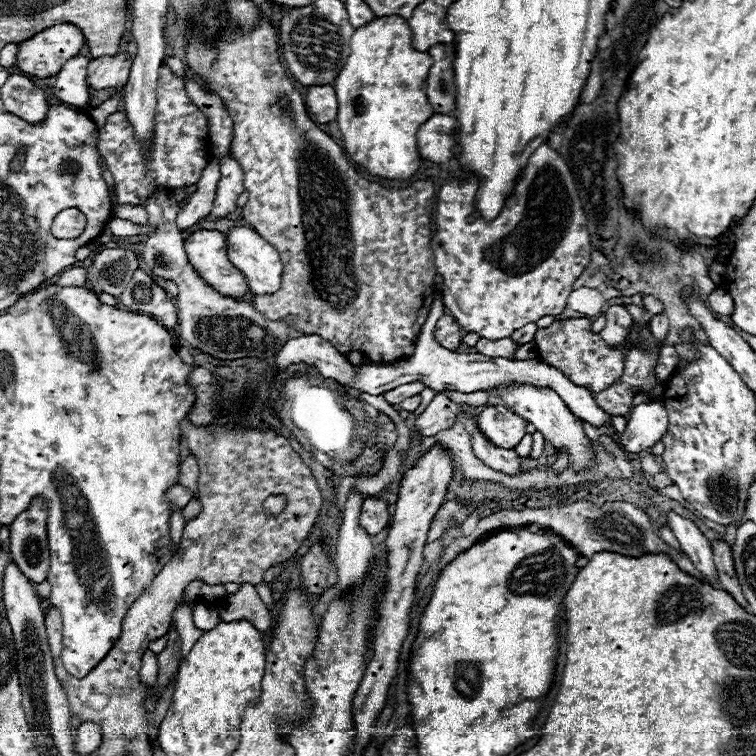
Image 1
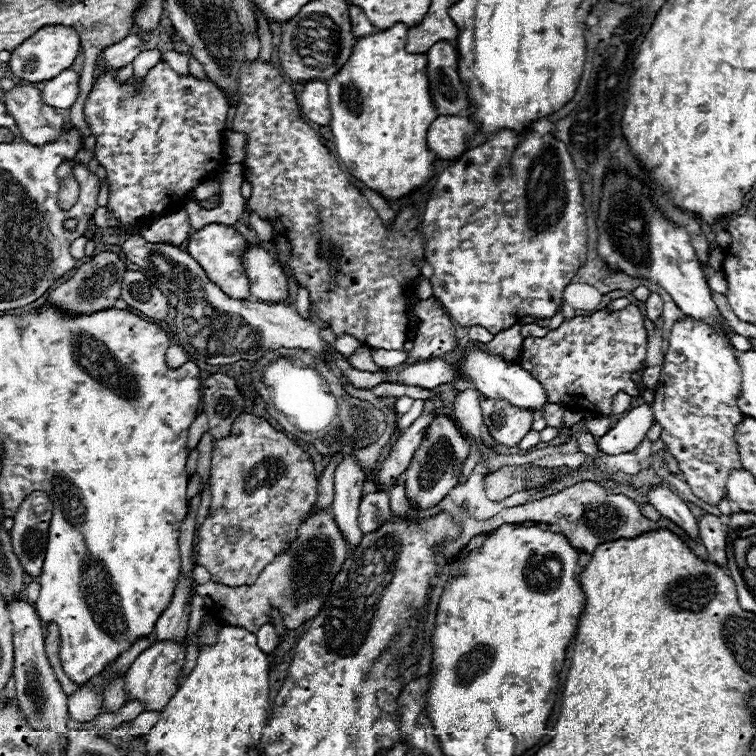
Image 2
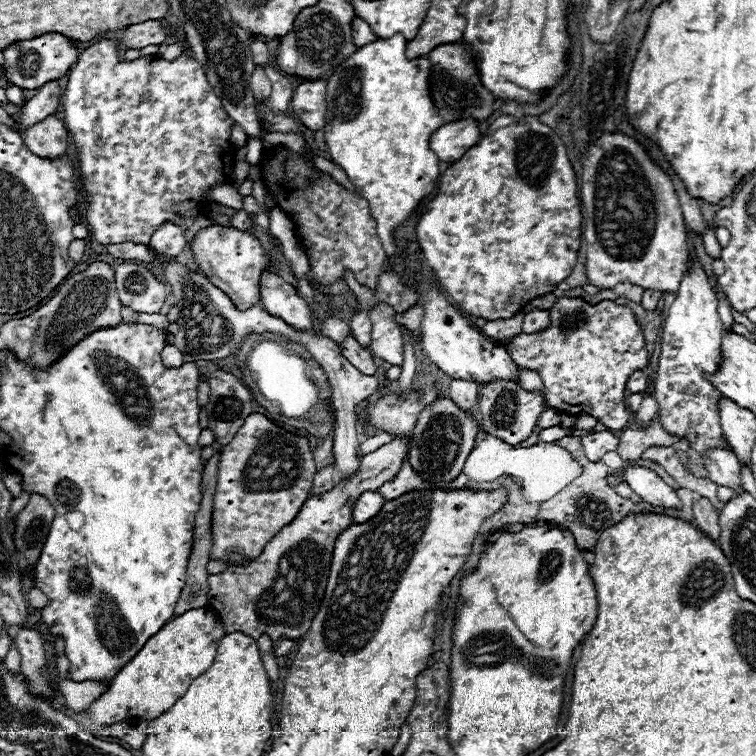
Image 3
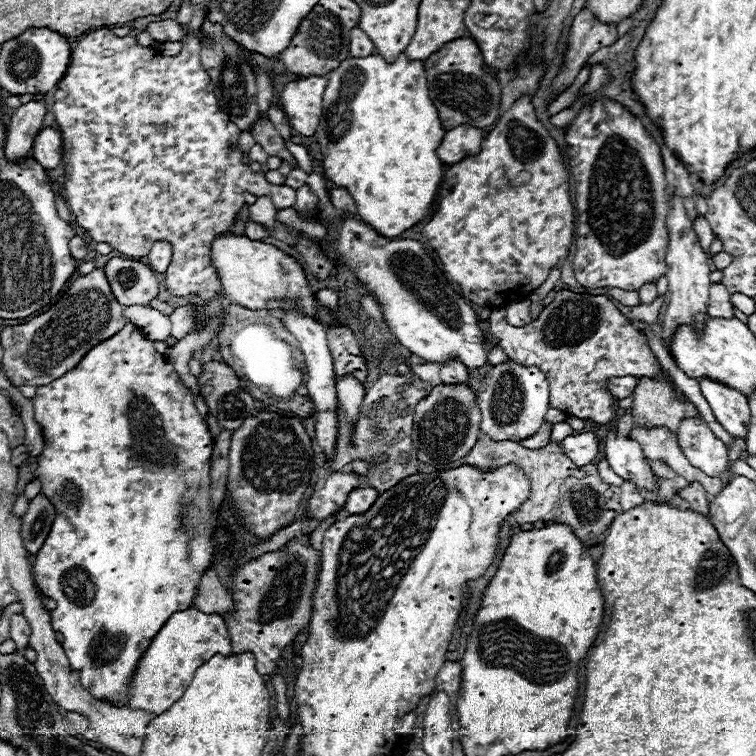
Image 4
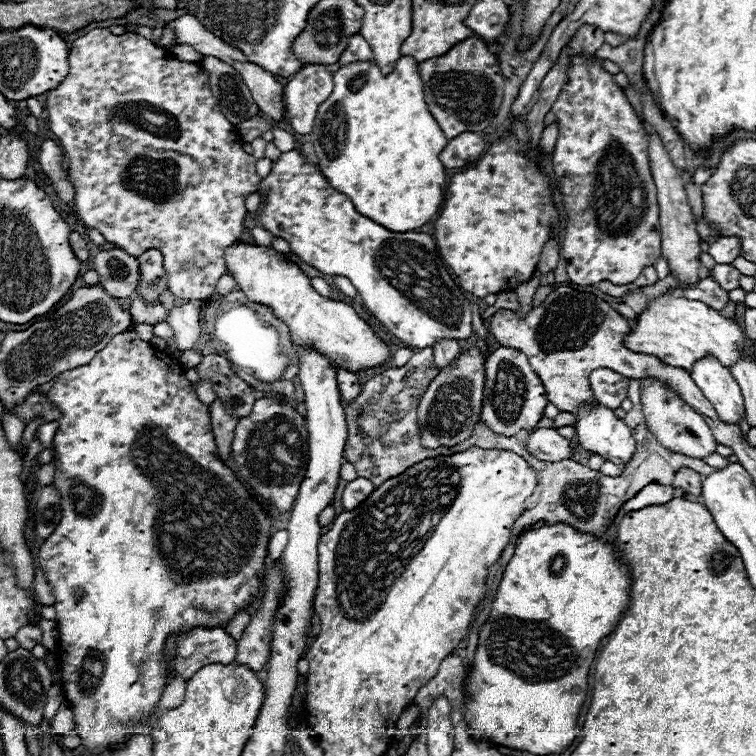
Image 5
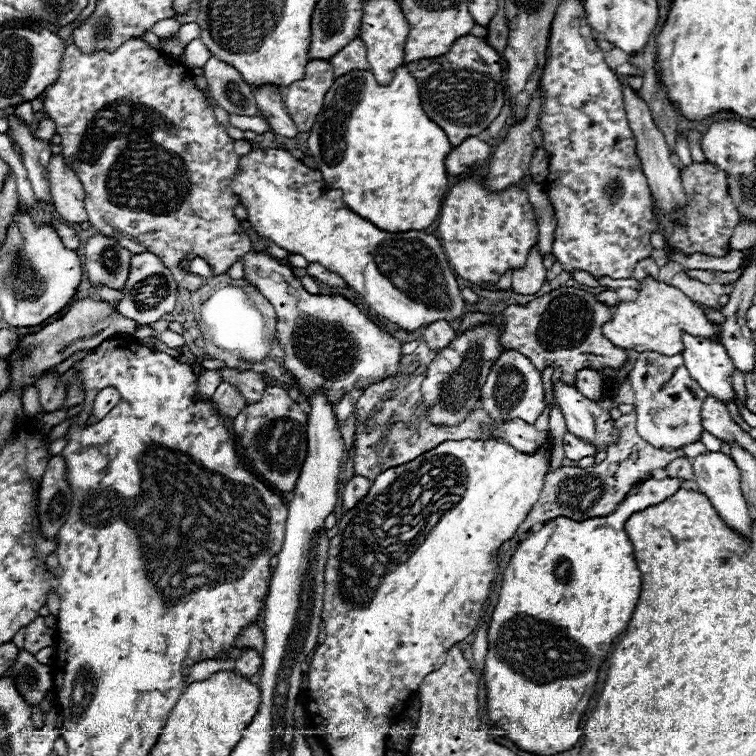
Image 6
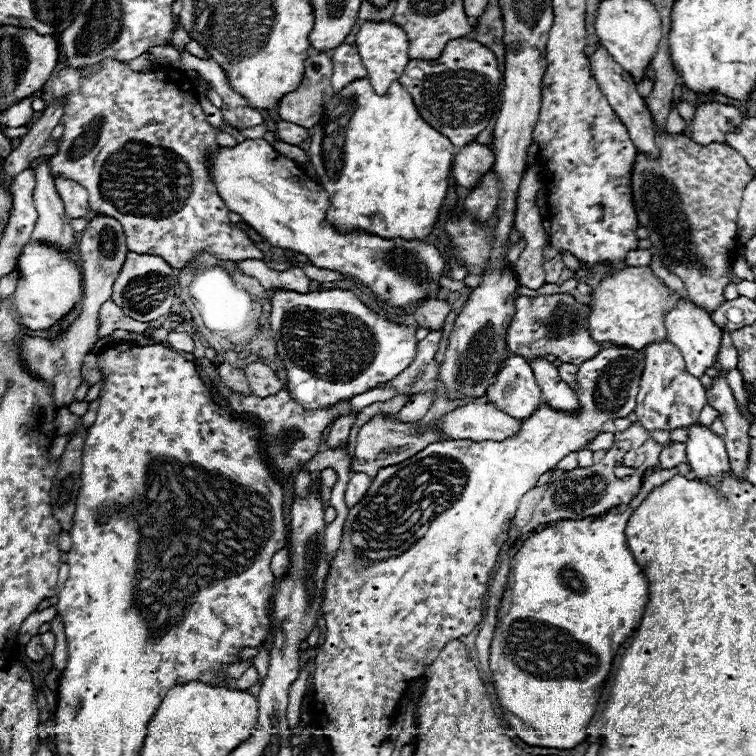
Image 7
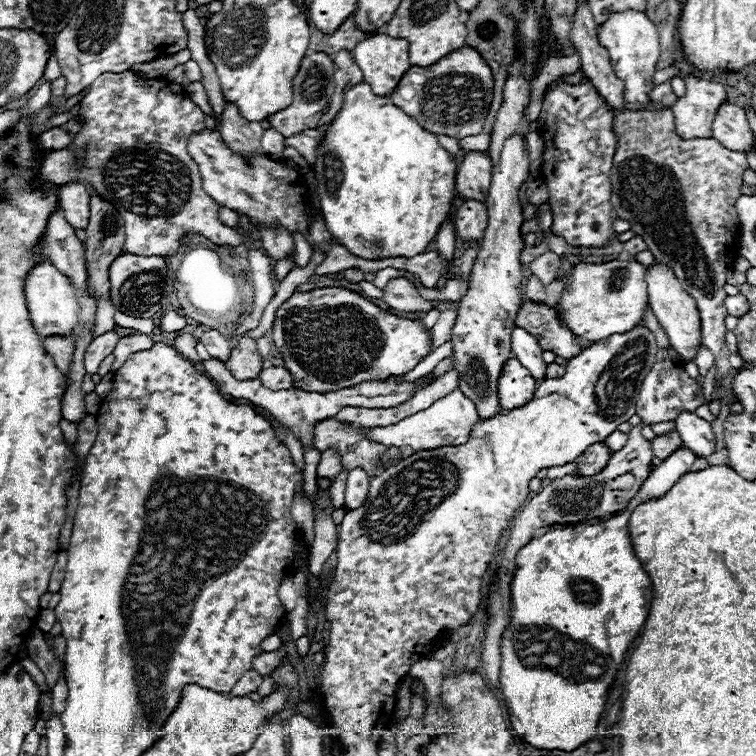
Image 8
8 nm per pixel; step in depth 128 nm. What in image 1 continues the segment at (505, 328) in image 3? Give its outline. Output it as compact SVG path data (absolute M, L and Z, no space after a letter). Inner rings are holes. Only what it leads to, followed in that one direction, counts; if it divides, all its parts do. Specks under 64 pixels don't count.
M480 338L474 348L478 354L484 354L488 358L510 358L512 352L518 348L518 344L514 344L510 338L502 338L502 340Z

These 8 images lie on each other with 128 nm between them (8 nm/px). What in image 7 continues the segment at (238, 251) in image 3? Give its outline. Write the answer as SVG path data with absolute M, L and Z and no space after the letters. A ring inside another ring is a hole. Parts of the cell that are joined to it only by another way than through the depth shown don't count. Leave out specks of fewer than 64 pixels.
M272 290L270 296L272 314L270 328L274 334L274 344L278 356L284 362L288 374L288 392L304 408L326 408L334 406L338 400L348 400L356 394L376 388L378 384L390 382L398 376L416 354L414 328L392 324L368 310L352 292L348 290L322 290L322 292L294 292L294 290Z

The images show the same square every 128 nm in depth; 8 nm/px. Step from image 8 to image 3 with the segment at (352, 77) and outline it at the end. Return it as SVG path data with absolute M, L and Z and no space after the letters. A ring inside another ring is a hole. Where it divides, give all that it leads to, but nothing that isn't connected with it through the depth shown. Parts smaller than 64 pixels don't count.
M354 16L354 20L352 20L352 36L354 36L354 44L358 48L376 40L376 34L370 30L370 26L360 16Z

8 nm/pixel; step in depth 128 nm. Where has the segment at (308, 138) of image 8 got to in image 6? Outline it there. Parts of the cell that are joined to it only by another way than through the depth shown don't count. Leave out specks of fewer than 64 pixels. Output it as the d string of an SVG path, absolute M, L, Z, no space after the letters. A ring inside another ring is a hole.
M264 84L260 88L252 88L258 110L262 112L264 120L270 124L272 132L284 138L294 138L298 134L292 118L288 116L286 108L284 108L284 100L278 92L278 86L274 84Z

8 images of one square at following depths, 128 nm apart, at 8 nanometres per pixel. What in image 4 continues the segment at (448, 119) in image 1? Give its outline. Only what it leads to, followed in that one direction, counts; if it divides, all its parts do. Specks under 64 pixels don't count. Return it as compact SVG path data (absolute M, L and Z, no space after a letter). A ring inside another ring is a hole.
M460 124L458 128L452 128L444 134L440 146L436 148L436 154L444 164L456 164L468 156L478 154L480 144L482 144L482 130L470 124Z

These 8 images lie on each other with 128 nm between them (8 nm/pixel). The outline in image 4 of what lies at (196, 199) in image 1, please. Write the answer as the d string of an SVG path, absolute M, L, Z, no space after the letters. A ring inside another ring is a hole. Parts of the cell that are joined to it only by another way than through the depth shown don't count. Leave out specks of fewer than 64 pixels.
M158 240L158 242L152 244L150 254L148 254L148 262L150 262L152 270L166 272L168 264L170 264L170 258L172 258L172 244L170 242Z

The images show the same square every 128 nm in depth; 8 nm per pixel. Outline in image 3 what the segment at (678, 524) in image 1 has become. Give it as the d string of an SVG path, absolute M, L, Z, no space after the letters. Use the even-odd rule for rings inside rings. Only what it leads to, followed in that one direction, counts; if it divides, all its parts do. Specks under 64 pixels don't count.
M632 468L624 470L626 484L648 504L664 506L664 508L682 508L682 502L674 488L670 488L656 472L648 468Z

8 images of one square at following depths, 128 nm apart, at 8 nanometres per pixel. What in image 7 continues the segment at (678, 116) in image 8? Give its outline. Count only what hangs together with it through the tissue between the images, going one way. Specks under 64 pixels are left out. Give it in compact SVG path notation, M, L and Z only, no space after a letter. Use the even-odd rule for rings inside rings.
M700 104L690 126L692 138L702 146L708 146L712 142L726 144L726 132L732 132L740 122L742 114L736 106Z

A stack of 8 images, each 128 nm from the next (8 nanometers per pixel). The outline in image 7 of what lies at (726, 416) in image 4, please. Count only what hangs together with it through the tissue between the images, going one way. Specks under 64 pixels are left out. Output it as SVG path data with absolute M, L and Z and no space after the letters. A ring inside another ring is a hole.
M680 298L678 308L664 316L664 326L668 332L668 342L672 342L682 352L684 362L686 362L686 370L692 376L702 378L706 374L706 368L712 368L718 358L720 344L722 344L722 328L710 320L706 310L692 306L690 302L686 302L682 298Z

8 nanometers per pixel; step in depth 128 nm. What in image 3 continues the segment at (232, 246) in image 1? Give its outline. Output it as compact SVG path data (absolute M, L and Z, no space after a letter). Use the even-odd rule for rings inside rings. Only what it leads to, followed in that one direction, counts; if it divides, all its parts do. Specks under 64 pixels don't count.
M264 270L260 274L260 304L268 314L282 318L290 326L298 330L312 330L304 298L274 272Z

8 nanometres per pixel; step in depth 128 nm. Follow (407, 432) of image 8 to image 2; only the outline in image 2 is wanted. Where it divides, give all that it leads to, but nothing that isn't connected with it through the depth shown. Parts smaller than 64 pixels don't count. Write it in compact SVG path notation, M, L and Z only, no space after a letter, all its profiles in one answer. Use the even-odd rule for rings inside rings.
M642 404L638 408L632 408L606 436L596 438L598 448L604 454L632 452L634 448L638 448L644 442L652 424L656 424L652 406Z

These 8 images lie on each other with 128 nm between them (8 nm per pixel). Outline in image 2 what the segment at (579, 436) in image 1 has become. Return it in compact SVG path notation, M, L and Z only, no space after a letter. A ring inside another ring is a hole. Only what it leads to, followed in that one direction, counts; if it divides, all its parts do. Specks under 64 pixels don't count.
M474 348L460 356L464 360L466 378L470 378L484 396L494 398L494 400L504 398L510 404L514 404L516 408L532 410L532 412L542 412L544 404L548 404L548 394L546 394L544 386L538 380L534 380L534 376L530 376L530 372L520 368L516 362L508 362L502 356L490 356L488 352L484 352L480 348Z

